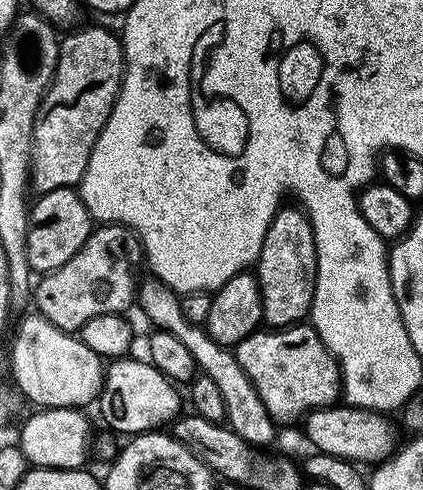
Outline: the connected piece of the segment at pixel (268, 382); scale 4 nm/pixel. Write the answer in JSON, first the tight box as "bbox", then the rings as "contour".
{"bbox":[236,326,342,426],"contour":[[[313,326],[270,330],[267,336],[264,333],[259,330],[238,345],[236,357],[273,421],[283,426],[339,403],[342,373],[338,361]]]}

